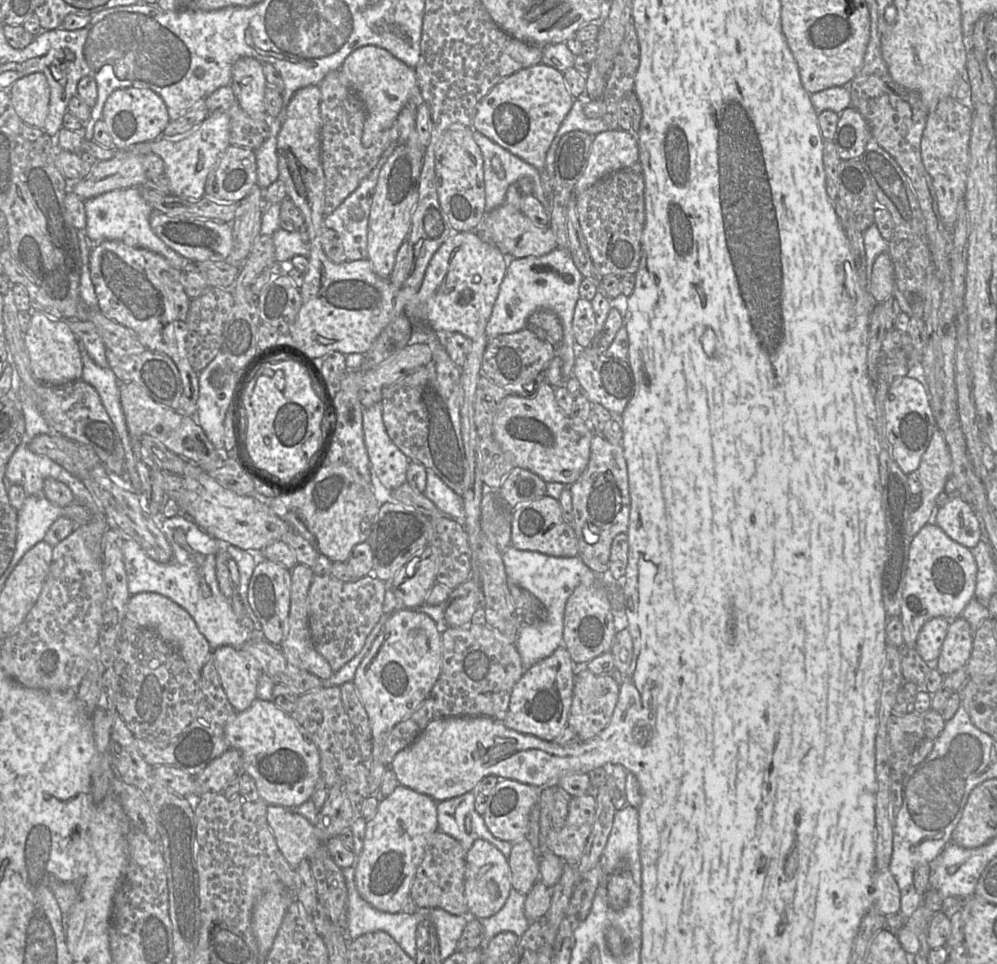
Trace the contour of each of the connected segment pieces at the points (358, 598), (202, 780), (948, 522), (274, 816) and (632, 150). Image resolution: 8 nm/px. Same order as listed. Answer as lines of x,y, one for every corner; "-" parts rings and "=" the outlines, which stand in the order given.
315,575
309,590
309,626
315,649
338,671
364,646
367,636
383,615
383,603
390,582
367,575
342,582
331,575
=
228,749
214,759
197,776
193,776
198,786
199,795
204,793
220,793
236,776
242,772
241,756
235,749
=
961,498
940,500
932,520
951,539
969,549
981,541
980,519
973,506
=
268,805
267,822
280,852
294,869
302,860
310,860
319,847
315,825
292,809
=
621,129
594,136
586,168
575,185
575,196
606,175
639,162
636,136

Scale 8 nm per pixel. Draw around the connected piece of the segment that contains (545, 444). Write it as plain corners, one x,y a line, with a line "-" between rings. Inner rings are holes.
546,382
534,397
507,396
495,416
493,432
502,449
513,457
516,467
537,474
547,483
559,482
570,486
578,480
589,463
594,431
589,423
564,414
555,400
555,392
556,389

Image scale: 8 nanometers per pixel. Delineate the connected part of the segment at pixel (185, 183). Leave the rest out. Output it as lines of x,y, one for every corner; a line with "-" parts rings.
225,111
210,113
189,134
179,138
159,137
152,141
136,144
128,149
141,155
159,155
165,163
165,175
173,195
188,200
198,200
205,195
206,179
222,153
230,144
230,117

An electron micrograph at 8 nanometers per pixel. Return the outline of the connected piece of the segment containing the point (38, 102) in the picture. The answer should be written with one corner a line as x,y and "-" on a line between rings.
41,72
16,80
9,88
11,112
29,126
43,128
48,115
50,87

